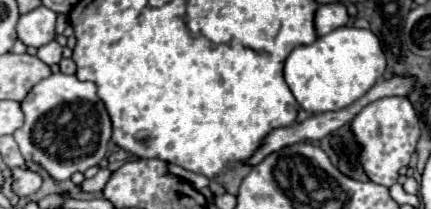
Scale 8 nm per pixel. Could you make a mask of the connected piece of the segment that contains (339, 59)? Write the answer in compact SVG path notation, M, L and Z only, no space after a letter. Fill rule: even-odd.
M342 26L310 46L296 46L284 64L284 78L296 102L310 114L342 110L362 98L384 74L386 58L372 30Z

